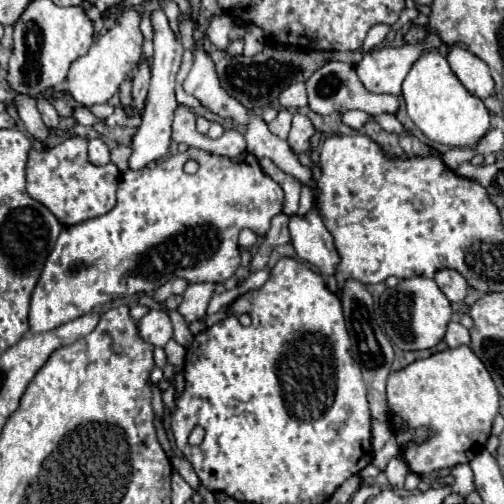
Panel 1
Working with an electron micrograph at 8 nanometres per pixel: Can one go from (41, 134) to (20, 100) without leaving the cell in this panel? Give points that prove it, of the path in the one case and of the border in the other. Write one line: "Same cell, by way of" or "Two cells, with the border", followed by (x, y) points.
Same cell, by way of (31, 117)

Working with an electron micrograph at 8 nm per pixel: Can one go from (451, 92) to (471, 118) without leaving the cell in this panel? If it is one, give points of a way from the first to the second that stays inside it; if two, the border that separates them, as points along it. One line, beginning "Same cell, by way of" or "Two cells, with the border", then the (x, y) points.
Same cell, by way of (464, 104)

